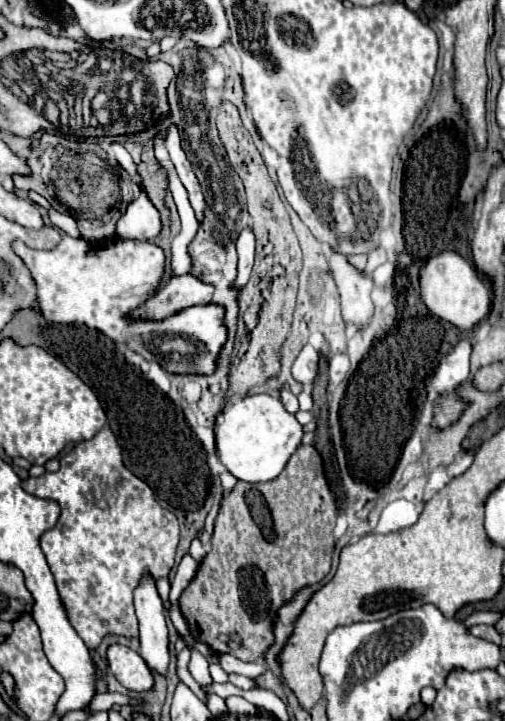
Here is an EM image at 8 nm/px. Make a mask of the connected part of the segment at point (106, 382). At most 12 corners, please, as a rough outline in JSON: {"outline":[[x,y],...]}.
{"outline":[[18,309],[2,335],[96,393],[126,467],[170,507],[210,491],[170,399],[86,325]]}

